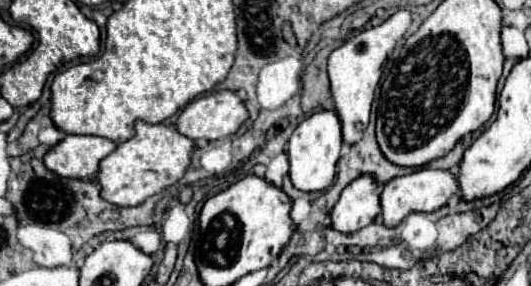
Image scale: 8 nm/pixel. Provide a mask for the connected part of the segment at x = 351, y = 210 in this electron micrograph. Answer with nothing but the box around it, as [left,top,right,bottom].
[332,173,382,233]

